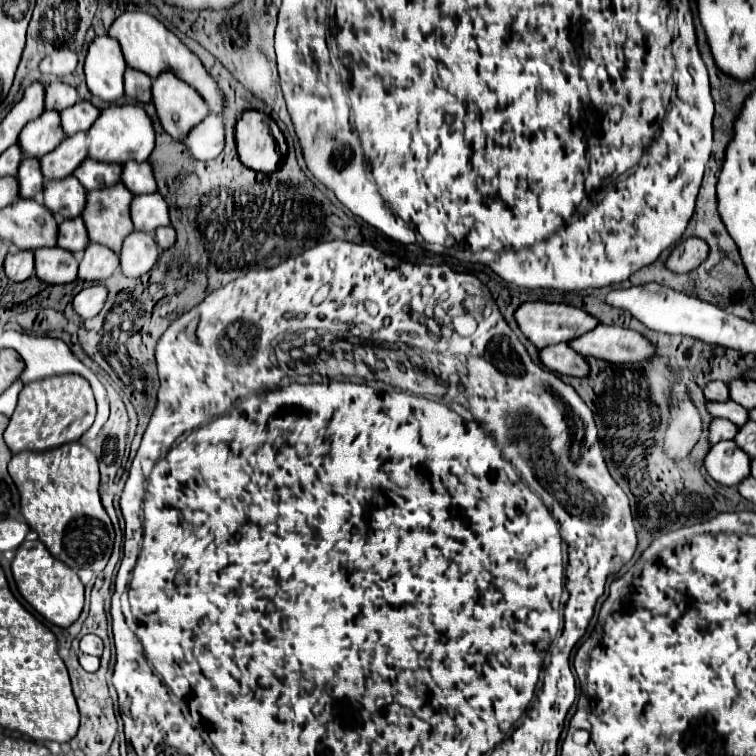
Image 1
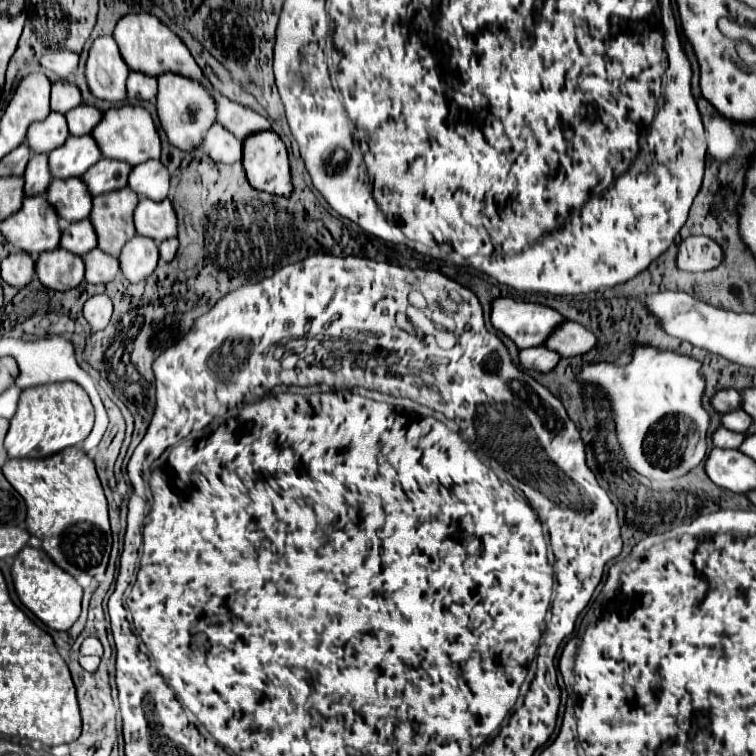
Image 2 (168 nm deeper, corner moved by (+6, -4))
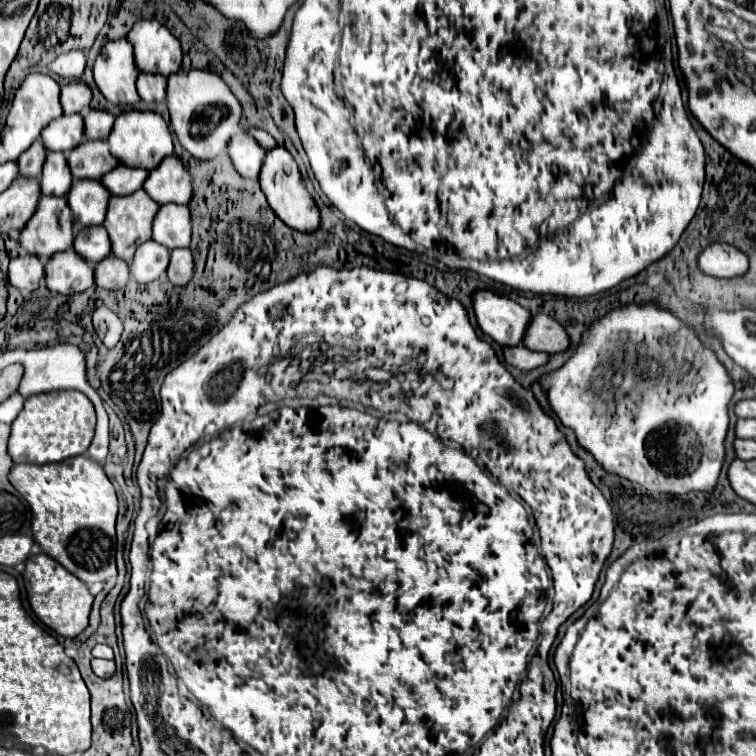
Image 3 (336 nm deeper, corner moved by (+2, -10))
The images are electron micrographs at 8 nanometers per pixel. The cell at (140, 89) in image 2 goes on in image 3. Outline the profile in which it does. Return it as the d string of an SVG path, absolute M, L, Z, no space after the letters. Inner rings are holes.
M140 74L138 76L138 94L148 104L164 102L164 98L166 98L166 76Z

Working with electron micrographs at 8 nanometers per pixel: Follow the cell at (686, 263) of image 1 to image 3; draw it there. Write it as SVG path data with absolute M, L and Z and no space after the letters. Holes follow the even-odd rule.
M710 244L698 262L702 272L718 278L734 278L748 272L748 256L730 244Z

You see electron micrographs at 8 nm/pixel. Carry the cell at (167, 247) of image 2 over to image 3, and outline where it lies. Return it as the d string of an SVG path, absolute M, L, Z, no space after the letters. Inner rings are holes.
M190 248L172 250L172 260L168 266L168 278L174 286L186 286L194 274L194 258Z

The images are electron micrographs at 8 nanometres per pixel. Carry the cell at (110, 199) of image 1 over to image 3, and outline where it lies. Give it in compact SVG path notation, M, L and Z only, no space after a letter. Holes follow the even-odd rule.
M144 190L130 196L112 196L106 214L106 230L112 240L112 254L130 262L136 248L152 238L152 222L160 204Z

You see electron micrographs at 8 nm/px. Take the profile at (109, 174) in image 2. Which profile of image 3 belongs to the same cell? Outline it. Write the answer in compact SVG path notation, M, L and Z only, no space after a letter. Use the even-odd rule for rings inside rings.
M120 164L120 166L116 166L114 170L110 170L108 174L102 176L102 184L112 194L126 196L126 194L142 188L148 174L150 172L146 172L144 168L126 168L126 164Z

